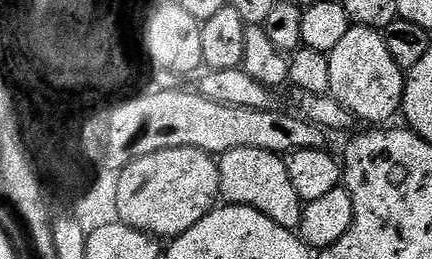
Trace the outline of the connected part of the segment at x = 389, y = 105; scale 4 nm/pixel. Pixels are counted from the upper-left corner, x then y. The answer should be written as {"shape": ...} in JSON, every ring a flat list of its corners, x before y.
{"shape":[[352,26,344,39,329,52,332,86,330,95,336,97,359,121,367,120,367,125,382,126,402,107,402,91,406,88,406,76,384,42,381,31,377,28]]}

